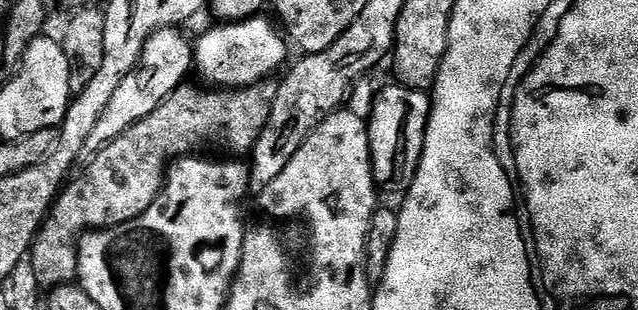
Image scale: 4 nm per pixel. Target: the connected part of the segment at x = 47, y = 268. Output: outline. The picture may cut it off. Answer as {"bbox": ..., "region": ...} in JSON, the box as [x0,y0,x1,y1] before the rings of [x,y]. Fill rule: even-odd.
{"bbox":[27,78,278,290],"region":[[[273,78],[246,88],[220,90],[210,90],[205,86],[196,88],[192,82],[180,84],[159,107],[147,114],[147,118],[135,122],[135,126],[119,134],[119,138],[92,153],[90,160],[93,161],[62,187],[49,209],[45,223],[37,231],[33,247],[29,249],[27,259],[34,267],[35,278],[38,279],[40,287],[52,290],[62,285],[72,285],[77,280],[77,246],[81,237],[90,230],[117,228],[142,216],[165,187],[167,169],[172,161],[190,155],[194,150],[201,150],[197,148],[203,147],[204,144],[213,144],[216,140],[225,140],[226,146],[233,151],[230,153],[248,153],[257,140],[257,135],[267,126],[267,118],[271,118],[271,106],[277,97],[277,85],[278,81]]]}

